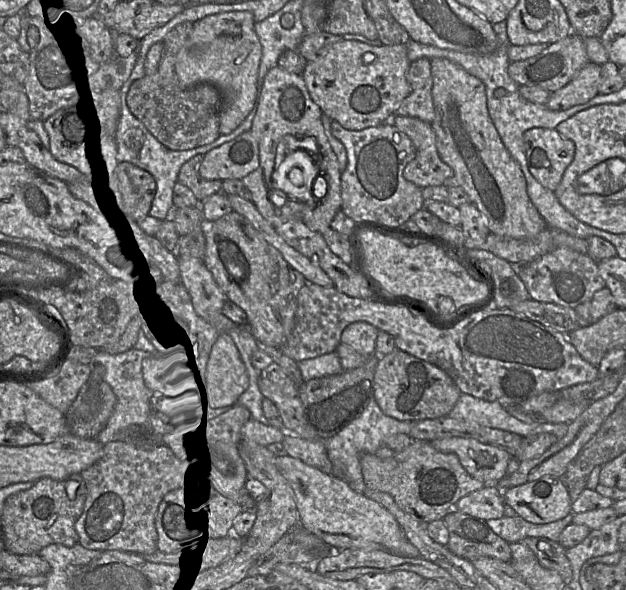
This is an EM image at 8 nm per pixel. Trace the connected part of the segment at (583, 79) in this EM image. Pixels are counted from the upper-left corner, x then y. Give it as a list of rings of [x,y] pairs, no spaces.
[[[589,62],[564,87],[551,93],[546,106],[552,111],[564,111],[585,104],[599,94],[601,65]]]

